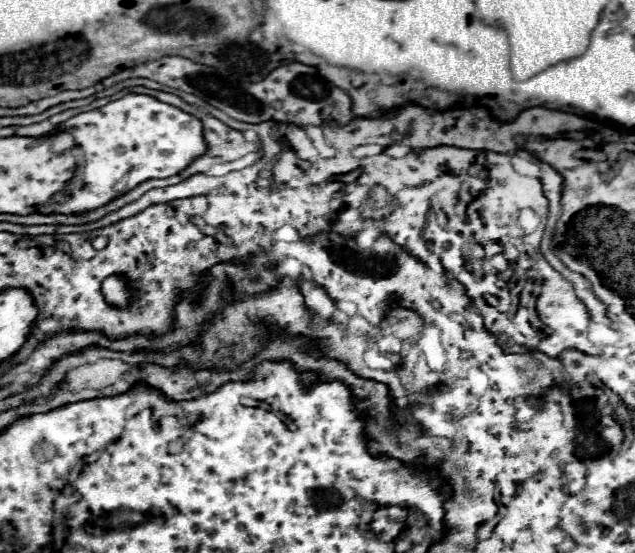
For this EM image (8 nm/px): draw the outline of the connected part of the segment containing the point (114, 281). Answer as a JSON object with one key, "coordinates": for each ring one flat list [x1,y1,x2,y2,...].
{"coordinates":[[117,275,107,277,103,281,101,289,103,289,103,295,105,295,107,303,111,303,115,307,125,307,133,299,133,293,131,293,127,281,123,277,117,277]]}

